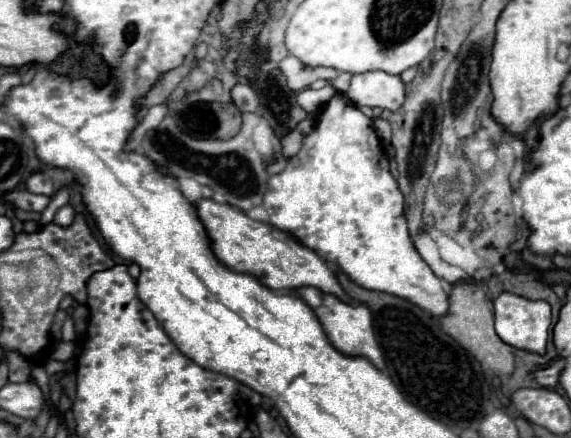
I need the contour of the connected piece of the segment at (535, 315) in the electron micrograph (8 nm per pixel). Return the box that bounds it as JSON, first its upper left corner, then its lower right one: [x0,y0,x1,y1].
[495,292,551,354]

